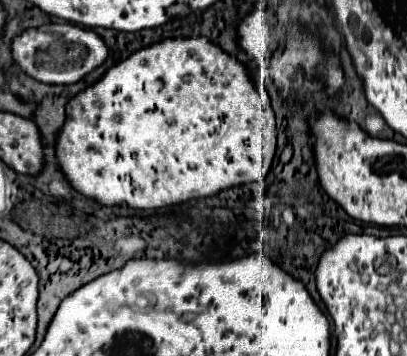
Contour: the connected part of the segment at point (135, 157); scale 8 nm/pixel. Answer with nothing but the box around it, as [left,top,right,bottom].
[55,37,277,209]

